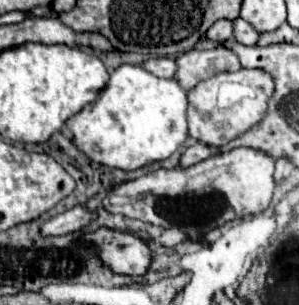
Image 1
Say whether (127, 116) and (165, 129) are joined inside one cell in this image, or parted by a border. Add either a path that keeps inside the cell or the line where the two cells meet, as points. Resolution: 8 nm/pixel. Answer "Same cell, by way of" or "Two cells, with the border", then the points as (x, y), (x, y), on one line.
Same cell, by way of (146, 122)

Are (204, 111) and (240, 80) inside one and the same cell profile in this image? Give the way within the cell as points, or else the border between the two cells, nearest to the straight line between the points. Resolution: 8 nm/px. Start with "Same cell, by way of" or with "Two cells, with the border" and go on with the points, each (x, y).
Same cell, by way of (215, 88), (219, 81)

